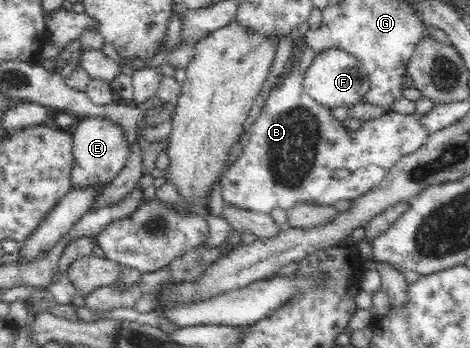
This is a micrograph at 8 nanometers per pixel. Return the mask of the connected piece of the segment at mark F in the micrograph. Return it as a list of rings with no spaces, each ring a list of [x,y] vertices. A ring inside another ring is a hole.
[[[330,47],[317,52],[310,65],[304,70],[303,87],[315,101],[333,110],[341,105],[351,107],[361,102],[370,90],[370,77],[361,61],[346,51]]]

